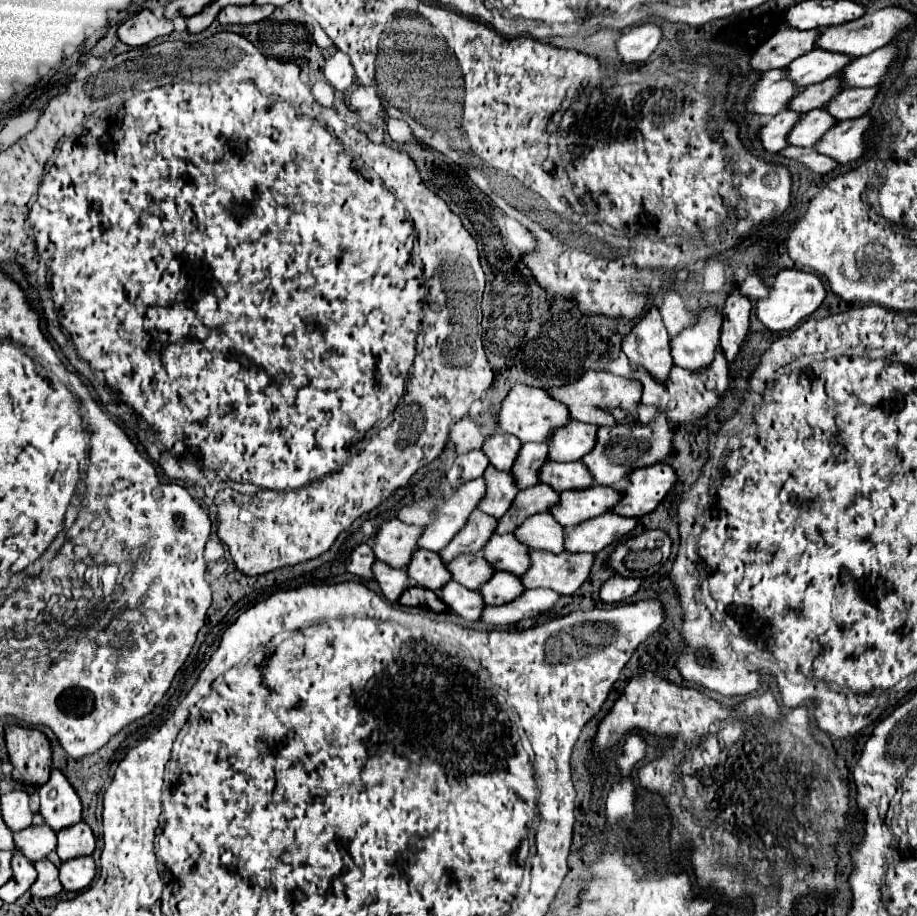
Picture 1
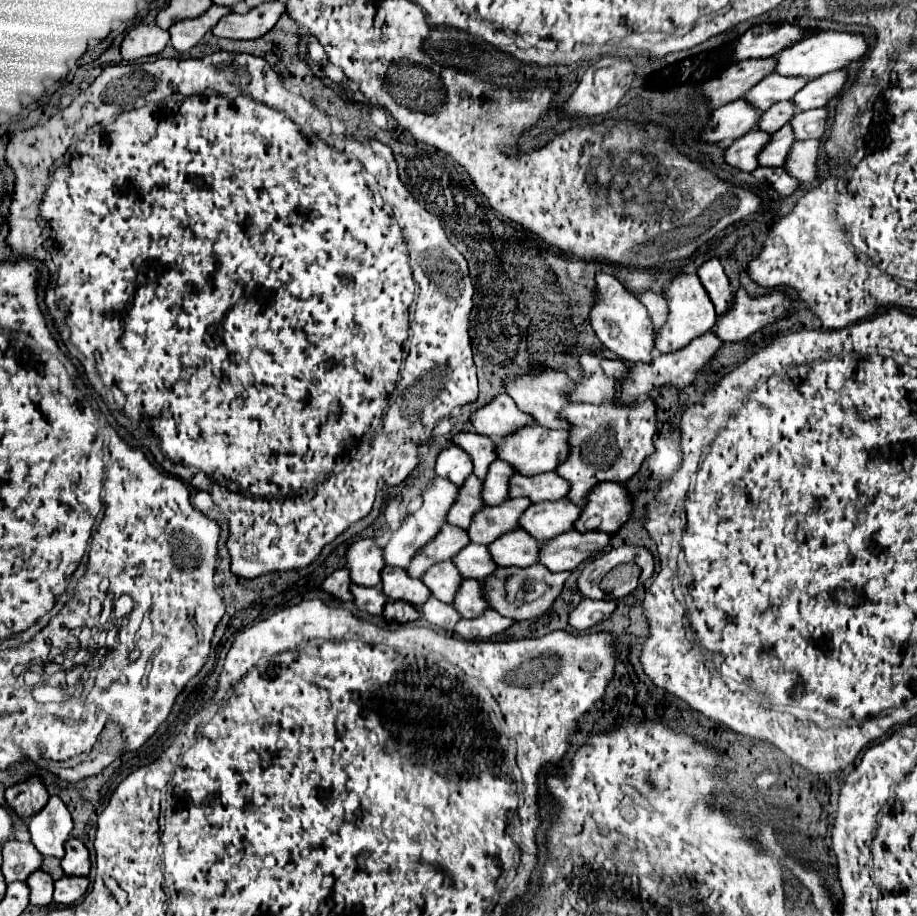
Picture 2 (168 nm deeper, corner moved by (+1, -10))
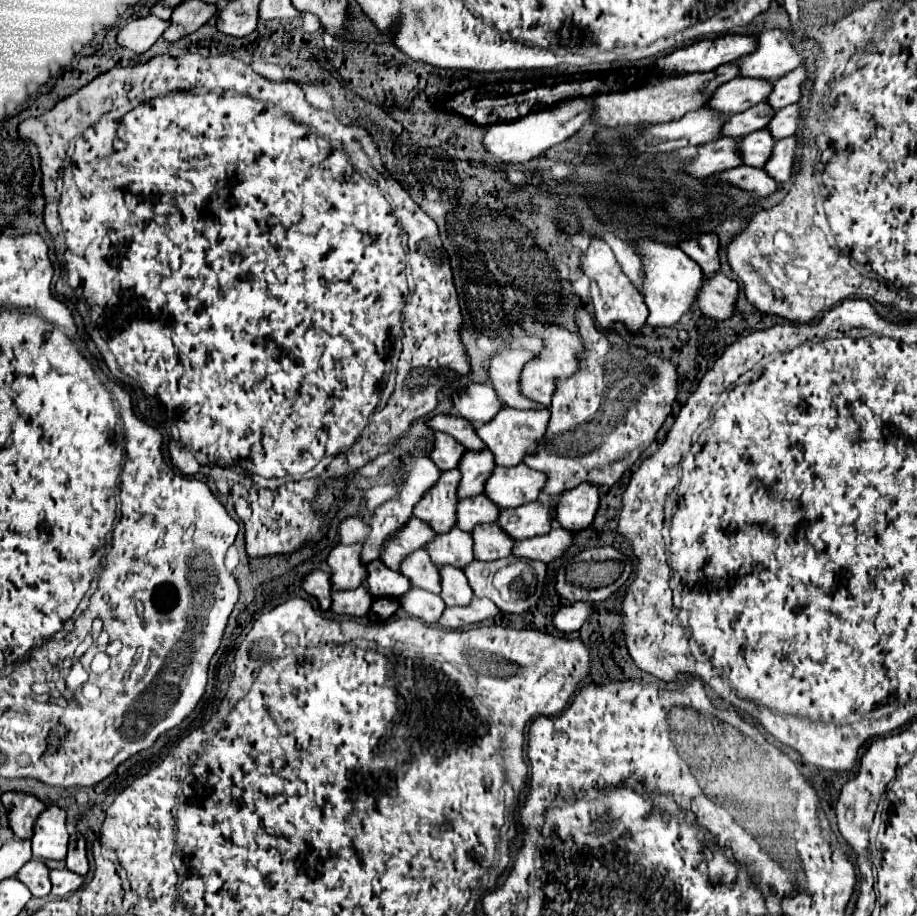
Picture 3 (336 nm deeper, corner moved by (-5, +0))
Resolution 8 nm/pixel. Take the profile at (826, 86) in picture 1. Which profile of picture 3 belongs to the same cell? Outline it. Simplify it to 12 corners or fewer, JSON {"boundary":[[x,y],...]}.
{"boundary":[[768,103],[732,115],[722,129],[728,137],[746,137],[764,129],[776,111]]}

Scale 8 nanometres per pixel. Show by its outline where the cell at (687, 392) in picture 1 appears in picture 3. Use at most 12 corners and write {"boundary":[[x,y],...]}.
{"boundary":[[528,315],[520,325],[546,349],[522,371],[522,393],[550,405],[558,379],[572,377],[582,339]]}

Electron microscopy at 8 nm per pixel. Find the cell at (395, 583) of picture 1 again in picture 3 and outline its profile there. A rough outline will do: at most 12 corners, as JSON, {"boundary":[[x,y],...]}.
{"boundary":[[362,585],[332,593],[332,611],[368,615],[374,597]]}

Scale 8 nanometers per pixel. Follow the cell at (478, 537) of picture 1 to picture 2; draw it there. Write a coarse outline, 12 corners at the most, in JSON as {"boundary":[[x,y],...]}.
{"boundary":[[444,525],[412,557],[408,577],[452,559],[470,543],[466,531]]}

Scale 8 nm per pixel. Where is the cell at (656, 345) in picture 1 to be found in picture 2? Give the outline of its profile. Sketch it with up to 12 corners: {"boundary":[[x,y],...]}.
{"boundary":[[596,271],[590,323],[604,347],[650,363],[646,307]]}

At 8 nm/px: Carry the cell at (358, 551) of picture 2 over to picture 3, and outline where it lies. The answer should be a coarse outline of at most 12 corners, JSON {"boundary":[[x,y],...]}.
{"boundary":[[338,543],[330,555],[332,587],[364,583],[360,543]]}

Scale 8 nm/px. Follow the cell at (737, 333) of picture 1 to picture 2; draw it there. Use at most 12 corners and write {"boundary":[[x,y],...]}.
{"boundary":[[720,259],[696,271],[716,313],[730,307],[732,289]]}

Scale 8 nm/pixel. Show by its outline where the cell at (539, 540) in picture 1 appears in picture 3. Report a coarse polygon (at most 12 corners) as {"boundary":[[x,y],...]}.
{"boundary":[[492,525],[474,531],[474,557],[512,555],[512,537]]}

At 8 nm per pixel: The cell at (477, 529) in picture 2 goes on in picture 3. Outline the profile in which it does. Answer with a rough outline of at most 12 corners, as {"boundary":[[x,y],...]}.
{"boundary":[[484,495],[460,499],[456,527],[496,523],[500,507]]}

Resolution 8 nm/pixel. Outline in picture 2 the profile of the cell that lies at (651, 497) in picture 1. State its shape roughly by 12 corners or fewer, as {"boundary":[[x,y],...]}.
{"boundary":[[600,483],[586,495],[574,529],[614,533],[628,521],[632,499],[622,485]]}

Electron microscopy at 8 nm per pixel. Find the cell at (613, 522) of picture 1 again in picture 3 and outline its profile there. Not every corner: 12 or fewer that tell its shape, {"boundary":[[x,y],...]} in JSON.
{"boundary":[[554,525],[542,537],[518,541],[512,555],[552,563],[576,533]]}

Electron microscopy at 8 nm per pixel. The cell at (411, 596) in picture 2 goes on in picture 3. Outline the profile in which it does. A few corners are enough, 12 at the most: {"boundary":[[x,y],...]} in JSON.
{"boundary":[[380,559],[368,565],[374,597],[400,597],[412,583]]}

